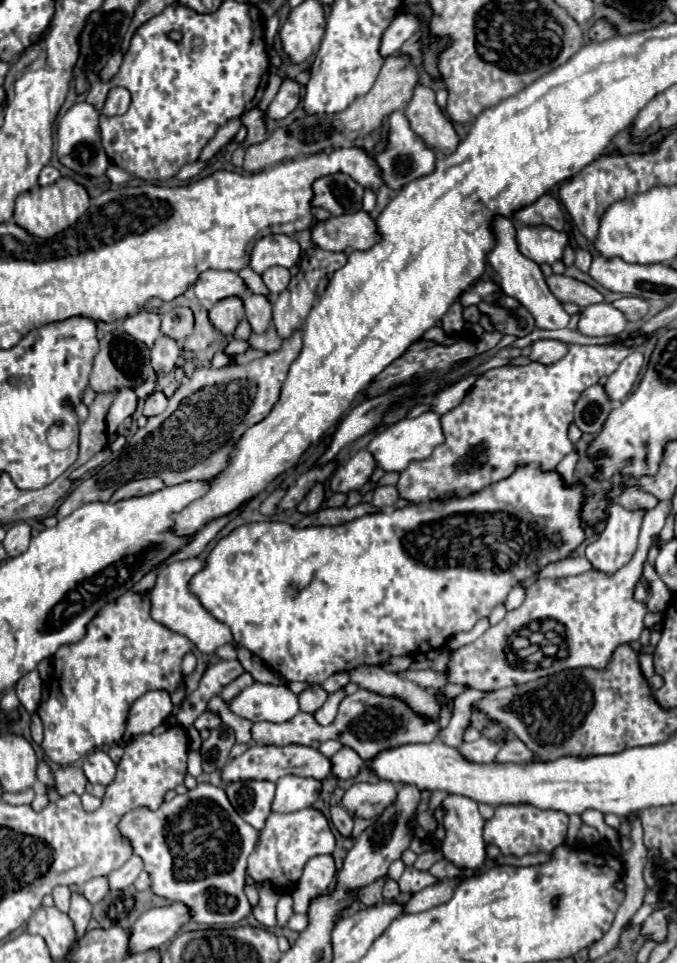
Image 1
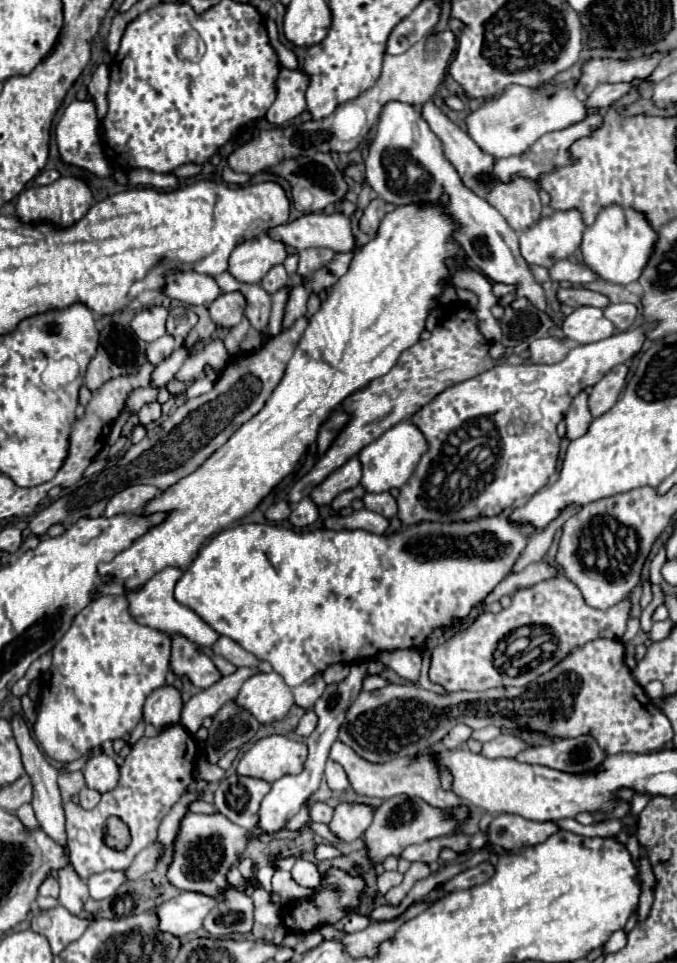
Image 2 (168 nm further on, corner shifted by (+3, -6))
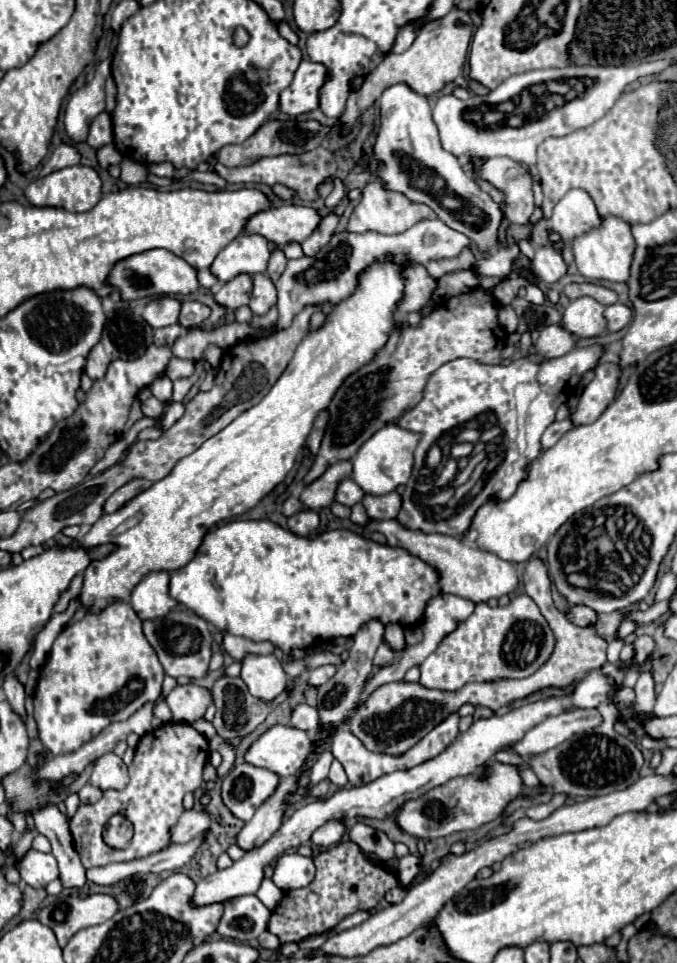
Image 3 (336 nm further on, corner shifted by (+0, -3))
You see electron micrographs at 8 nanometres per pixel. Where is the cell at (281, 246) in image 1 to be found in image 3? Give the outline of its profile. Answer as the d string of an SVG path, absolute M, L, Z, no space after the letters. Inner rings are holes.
M240 234L236 240L232 240L210 266L210 272L220 280L228 282L238 274L258 274L266 270L270 258L268 240L264 240L258 234Z

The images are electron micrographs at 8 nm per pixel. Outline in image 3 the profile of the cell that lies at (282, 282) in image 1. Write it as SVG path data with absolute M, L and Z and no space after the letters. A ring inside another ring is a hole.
M276 248L272 254L270 254L270 262L268 262L268 268L266 268L266 272L268 272L268 276L276 282L278 278L280 278L280 274L284 272L284 268L286 268L286 256L284 256L284 252L280 250L280 248Z

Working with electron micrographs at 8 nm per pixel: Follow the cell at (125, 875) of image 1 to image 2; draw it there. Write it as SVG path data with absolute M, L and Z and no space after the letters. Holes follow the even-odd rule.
M149 845L149 847L145 847L145 849L133 859L133 863L125 869L125 877L127 877L129 881L135 881L135 879L139 879L141 875L153 871L155 865L159 863L159 859L157 859L159 853L161 853L161 847L159 847L159 845Z

